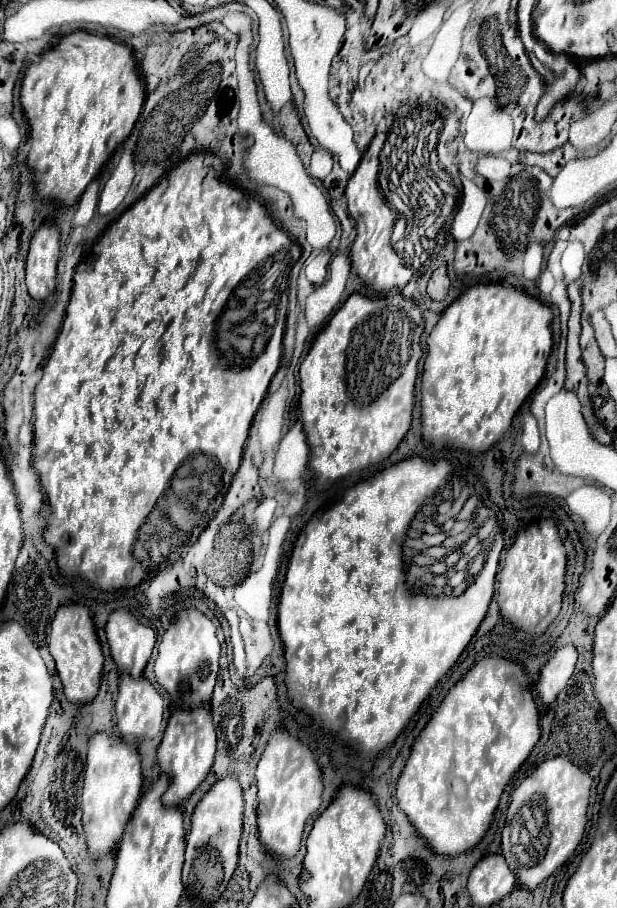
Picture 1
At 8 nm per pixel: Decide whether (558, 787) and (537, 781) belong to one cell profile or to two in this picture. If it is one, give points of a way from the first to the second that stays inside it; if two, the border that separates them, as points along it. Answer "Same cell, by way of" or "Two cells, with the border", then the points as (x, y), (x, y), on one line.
Same cell, by way of (548, 777)

